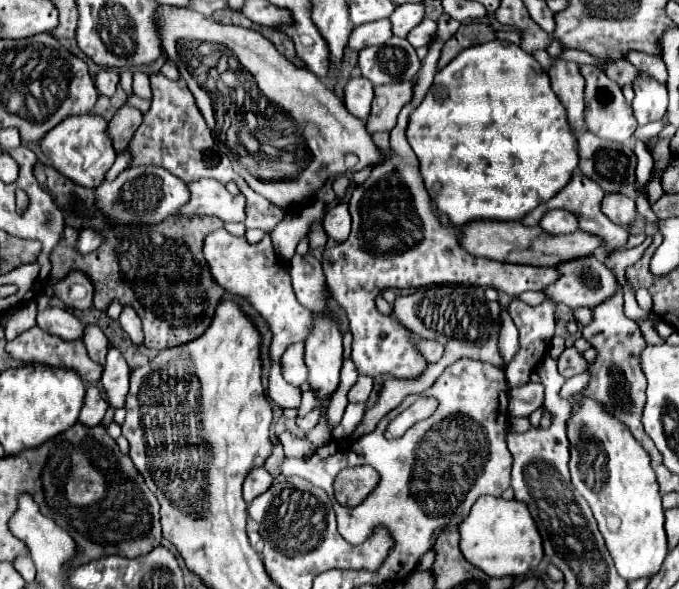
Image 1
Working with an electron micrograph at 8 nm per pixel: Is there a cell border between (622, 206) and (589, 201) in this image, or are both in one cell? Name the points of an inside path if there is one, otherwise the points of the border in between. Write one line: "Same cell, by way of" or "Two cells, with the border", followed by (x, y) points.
Two cells, with the border (606, 194), (606, 196), (602, 199), (600, 205), (603, 214), (605, 214), (605, 216), (611, 222), (614, 222), (619, 226), (625, 227)

